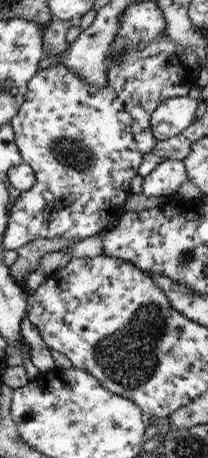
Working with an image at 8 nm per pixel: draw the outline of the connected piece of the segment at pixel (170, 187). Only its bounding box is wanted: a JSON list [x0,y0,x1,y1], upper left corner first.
[143,159,188,197]

